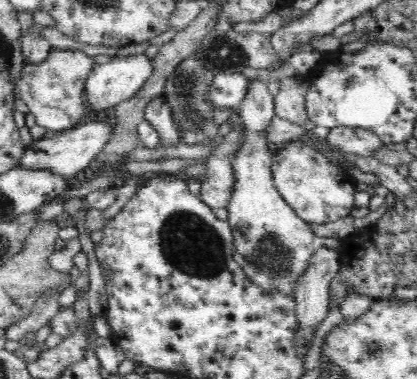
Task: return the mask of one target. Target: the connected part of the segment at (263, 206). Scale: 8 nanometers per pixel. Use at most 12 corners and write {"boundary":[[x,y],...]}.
{"boundary":[[248,80],[228,222],[259,287],[294,294],[320,238],[276,189],[274,91]]}

